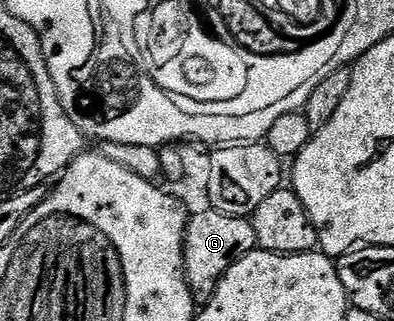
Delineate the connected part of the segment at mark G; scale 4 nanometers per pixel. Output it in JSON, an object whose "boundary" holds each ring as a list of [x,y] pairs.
{"boundary":[[[205,210],[189,217],[184,238],[184,274],[195,305],[206,304],[220,286],[224,274],[240,258],[258,248],[253,219]]]}

